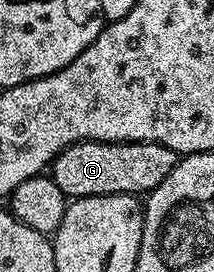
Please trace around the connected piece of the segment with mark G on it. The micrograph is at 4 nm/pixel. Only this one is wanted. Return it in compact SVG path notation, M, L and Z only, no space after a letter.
M80 140L59 153L49 165L49 175L68 198L112 196L113 194L150 194L169 178L169 170L181 159L180 153L153 142L129 140L125 144L107 144L103 140Z

